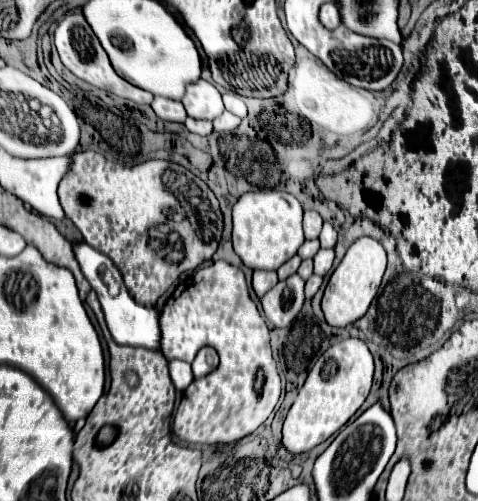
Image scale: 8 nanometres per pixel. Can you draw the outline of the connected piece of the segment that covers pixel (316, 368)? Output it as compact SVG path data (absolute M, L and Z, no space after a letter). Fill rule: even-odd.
M348 338L342 344L330 346L324 356L312 366L304 386L300 388L282 428L282 444L292 454L302 454L338 432L364 404L372 382L374 362L368 346L358 338Z

